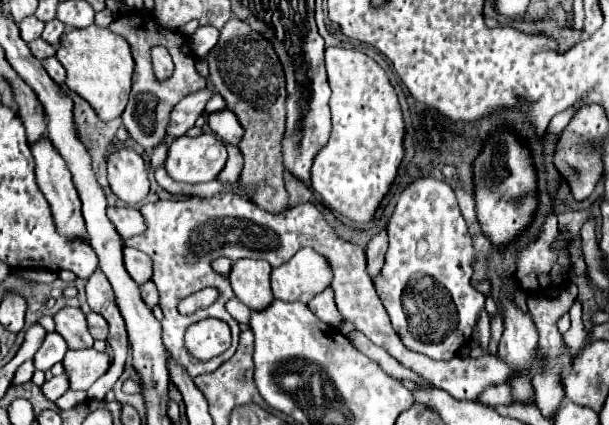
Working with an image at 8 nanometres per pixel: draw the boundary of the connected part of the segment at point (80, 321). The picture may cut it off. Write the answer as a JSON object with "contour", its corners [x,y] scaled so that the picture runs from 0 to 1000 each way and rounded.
{"contour":[[[117,720],[100,725],[87,744],[87,753],[90,753],[90,781],[107,795],[113,819],[126,824],[126,819],[153,814],[153,795],[143,776],[143,753],[140,753],[140,739],[133,734],[133,725],[117,725]]]}

